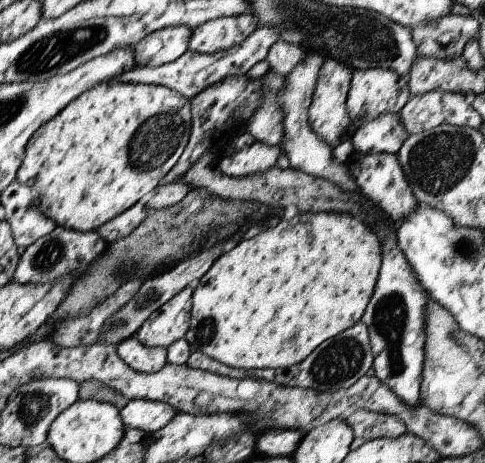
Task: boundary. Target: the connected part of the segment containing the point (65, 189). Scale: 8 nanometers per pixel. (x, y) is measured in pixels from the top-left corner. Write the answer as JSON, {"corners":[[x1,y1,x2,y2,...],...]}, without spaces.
{"corners":[[117,80,101,82,92,89,82,92,61,110,55,118,52,118,35,131,35,134,33,134,27,143,25,156,17,171,16,179,22,185,39,182,38,206,41,212,52,218,57,225,81,232,97,231,108,220,125,212,125,210,131,208,138,200,147,198,155,191,161,179,177,164,181,153,188,143,191,125,192,114,190,111,190,100,185,98,185,95,179,94,179,92,171,90,169,87,164,87,163,85,119,83]]}

